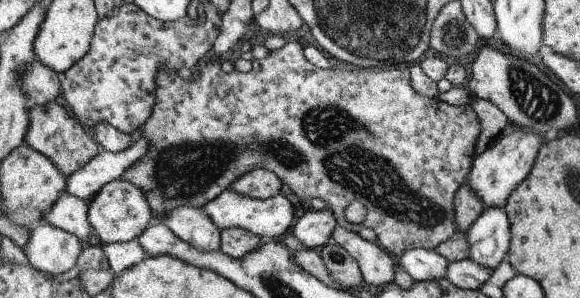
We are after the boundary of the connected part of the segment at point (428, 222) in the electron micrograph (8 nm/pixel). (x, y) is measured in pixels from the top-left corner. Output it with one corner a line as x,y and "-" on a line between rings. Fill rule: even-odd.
286,41
282,48
268,52
252,61
253,68
249,72
236,71
226,74
221,68
220,59
215,59
202,66
201,70
193,75
179,74
168,69
161,69
156,75
157,102
153,106
153,115
142,127
142,136
148,140
150,148
143,159
138,160
132,167
126,170
122,176
123,180
137,185
149,198
153,206
154,220
160,222
159,217
175,206
194,206
194,208
205,207
210,201
217,199
219,195
248,172
258,168
264,168
274,172
292,190
295,196
312,200
321,198
330,206
337,224
352,232
360,232
362,228
370,229
376,234
376,243
394,258
402,256
410,248
435,249
438,244
454,238
458,234
457,219
454,208
456,207
456,194
461,190
472,170
477,156
477,143
481,135
481,120
478,120
477,112
471,104
452,106
442,102
438,98
426,98
414,92
412,77
409,67
394,68
394,70
377,71
372,69
340,70
340,68
317,68
312,61
305,56
305,47
299,42
-
358,200
366,207
365,220
360,224
350,223
346,220
344,211

